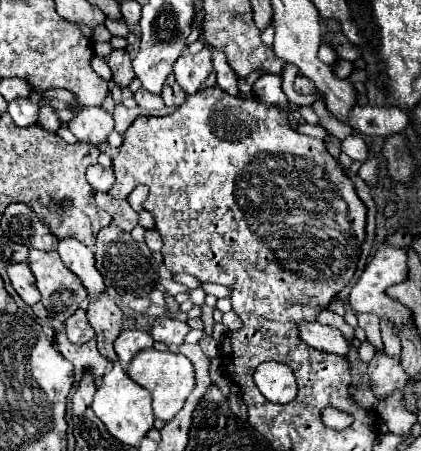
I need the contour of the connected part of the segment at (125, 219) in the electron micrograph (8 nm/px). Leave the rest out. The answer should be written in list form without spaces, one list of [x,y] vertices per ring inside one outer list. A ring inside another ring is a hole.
[[[96,192],[96,204],[104,208],[112,216],[112,224],[124,232],[132,232],[138,226],[138,212],[134,212],[126,200],[116,200],[106,192]]]

